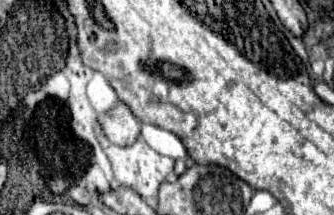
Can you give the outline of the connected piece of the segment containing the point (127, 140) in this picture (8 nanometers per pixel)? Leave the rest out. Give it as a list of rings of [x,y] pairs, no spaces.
[[[120,102],[116,108],[100,118],[106,138],[118,146],[128,146],[140,136],[140,120],[130,112],[130,108]]]

